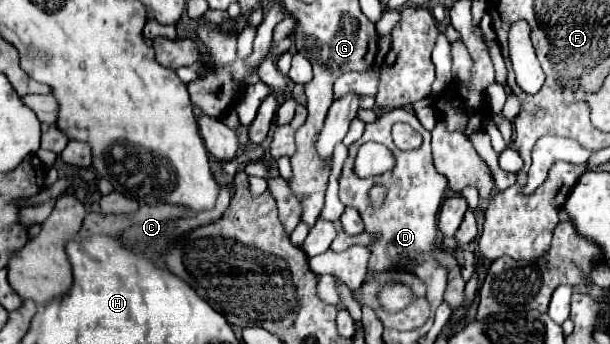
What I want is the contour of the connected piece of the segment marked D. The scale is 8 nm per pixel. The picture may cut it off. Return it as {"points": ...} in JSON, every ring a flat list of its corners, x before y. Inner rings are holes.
{"points":[[389,109,387,113,381,113,375,123,367,123,363,137,351,145,349,157,345,159,343,173,339,179,341,203,355,207,361,213,361,219,365,223,365,233,373,235,373,243,367,245,371,257,369,257,365,281,381,271,397,271,397,269,413,271,425,283,427,299,431,303,431,317,427,319,425,325,432,325,433,320,431,319,435,317,435,309,443,303,443,293,447,287,447,267,443,267,433,255,433,251,437,249,437,243,439,243,437,213,439,213,445,189,447,189,447,181,441,173,437,173,437,169,433,165,433,157,431,157,431,133,427,129,423,129,417,115,409,109],[397,121,409,123,415,131,419,131,419,135,423,137,423,145,417,151,401,151,395,147,395,143,391,139,391,127],[367,141,377,141,377,143,383,143,387,149,391,149,391,153,395,155,395,167,383,175,361,179,355,175,353,163,355,163,357,149],[375,183,383,183,389,189,385,207,381,207,381,209,373,209,367,203,367,191]]}

